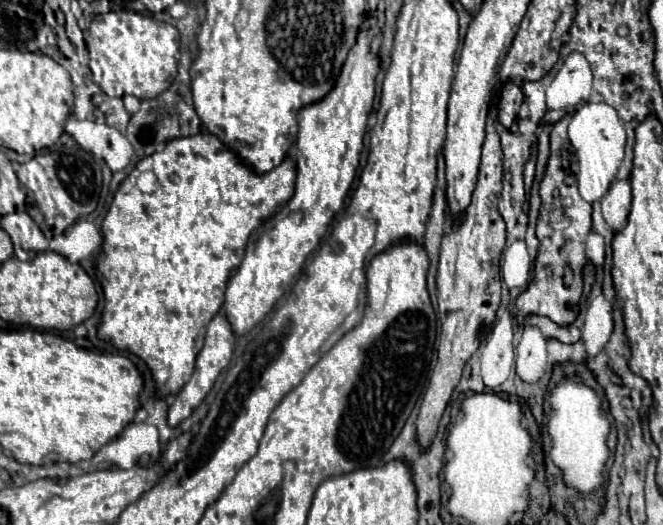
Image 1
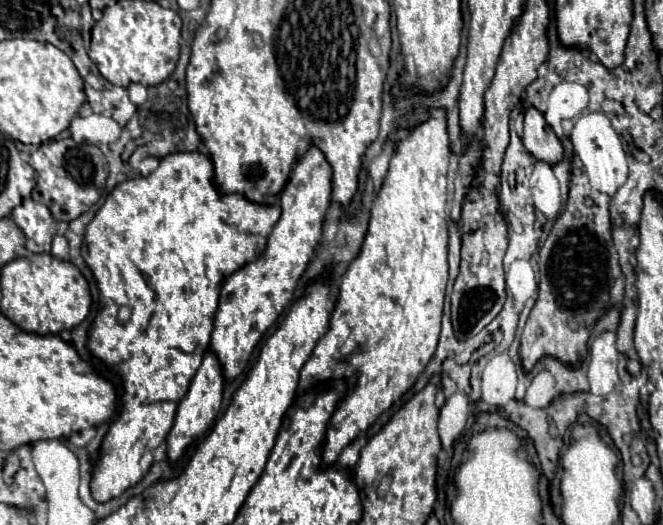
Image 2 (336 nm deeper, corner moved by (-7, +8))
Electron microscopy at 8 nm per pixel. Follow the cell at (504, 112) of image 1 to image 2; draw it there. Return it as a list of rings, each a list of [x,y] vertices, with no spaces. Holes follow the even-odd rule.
[[[530,107],[524,113],[524,133],[522,133],[524,147],[542,163],[556,165],[562,161],[564,147],[552,127],[544,121],[544,115]]]

